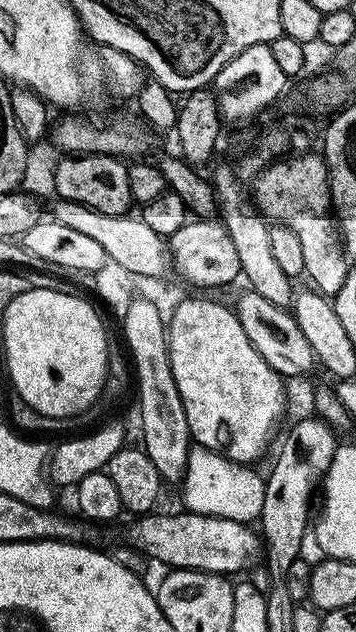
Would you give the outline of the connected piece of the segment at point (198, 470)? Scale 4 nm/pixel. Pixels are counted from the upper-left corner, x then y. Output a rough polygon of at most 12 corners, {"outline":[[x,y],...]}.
{"outline":[[199,445],[188,453],[183,506],[259,520],[265,476]]}

